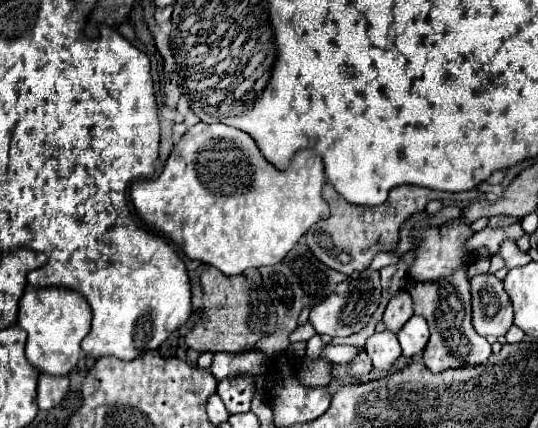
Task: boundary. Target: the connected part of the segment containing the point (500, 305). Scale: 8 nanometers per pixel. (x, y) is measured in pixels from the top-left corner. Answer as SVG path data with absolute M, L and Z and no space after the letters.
M476 275L472 283L472 325L478 335L500 337L512 327L512 301L494 275Z

